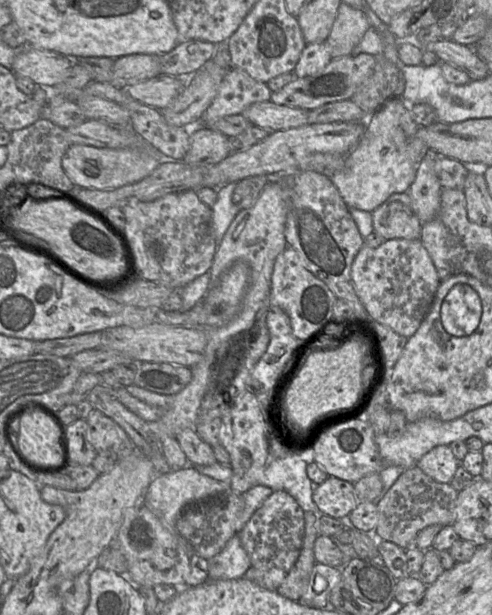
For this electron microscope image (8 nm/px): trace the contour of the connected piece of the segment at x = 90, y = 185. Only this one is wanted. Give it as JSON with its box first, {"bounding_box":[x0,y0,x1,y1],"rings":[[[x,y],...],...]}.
{"bounding_box":[62,144,169,190],"rings":[[[72,144],[62,157],[62,168],[64,172],[66,173],[66,175],[68,176],[68,178],[71,180],[71,182],[75,186],[79,186],[81,188],[87,188],[87,189],[94,189],[94,190],[111,190],[111,189],[117,189],[126,185],[130,185],[144,179],[159,166],[162,160],[169,160],[169,159],[162,159],[155,149],[154,150],[109,149],[109,148],[97,148],[94,146],[87,146],[87,145],[80,145],[80,144]]]}

